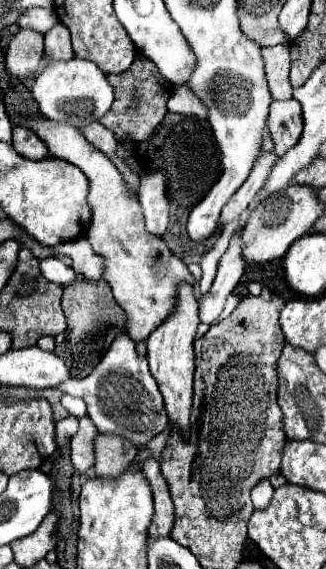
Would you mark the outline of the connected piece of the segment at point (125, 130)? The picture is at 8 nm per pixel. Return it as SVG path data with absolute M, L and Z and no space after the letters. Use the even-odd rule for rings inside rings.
M138 55L126 73L108 75L108 83L114 89L114 105L100 119L100 123L106 129L110 129L120 143L126 141L126 139L130 139L130 141L146 141L146 137L150 137L154 127L166 115L166 101L170 97L172 83L168 83L158 73L154 63L150 59L146 59L144 55ZM134 105L138 105L138 109Z

